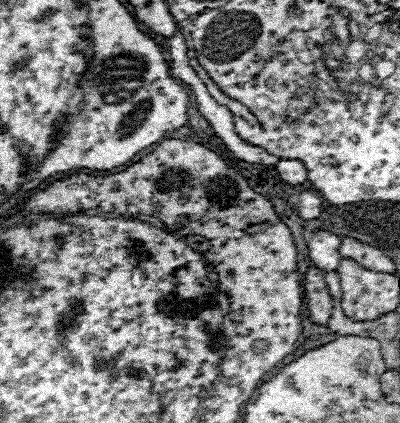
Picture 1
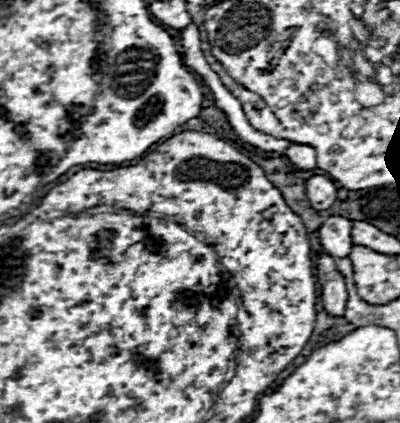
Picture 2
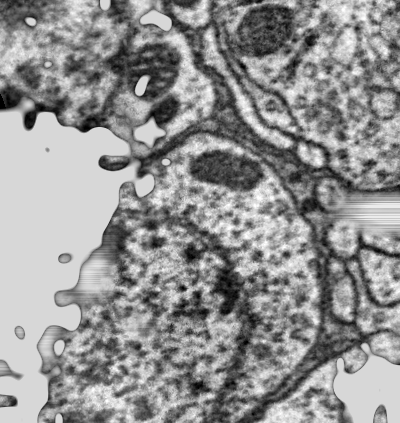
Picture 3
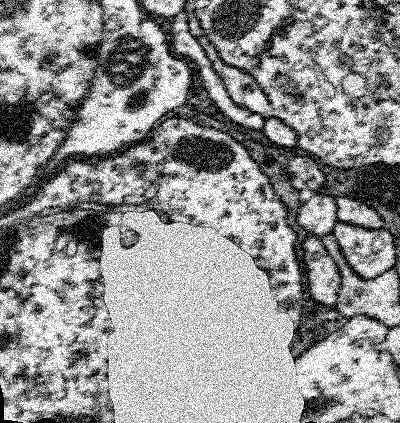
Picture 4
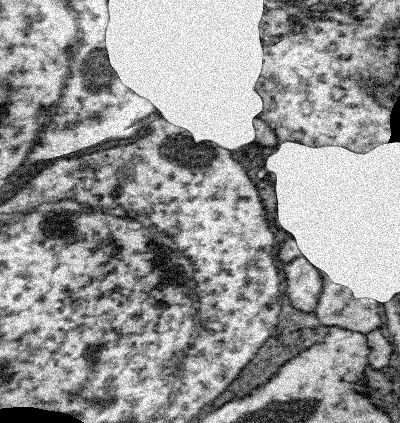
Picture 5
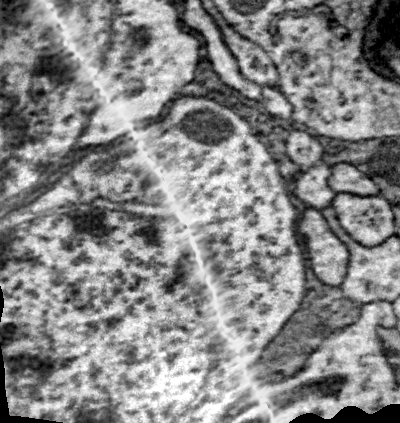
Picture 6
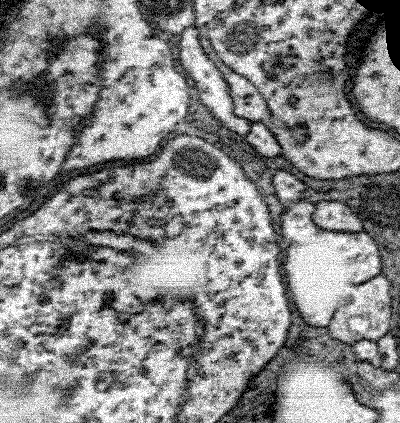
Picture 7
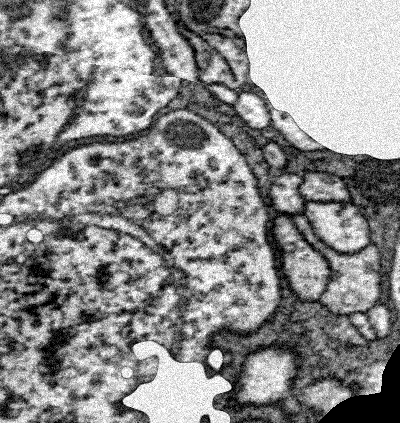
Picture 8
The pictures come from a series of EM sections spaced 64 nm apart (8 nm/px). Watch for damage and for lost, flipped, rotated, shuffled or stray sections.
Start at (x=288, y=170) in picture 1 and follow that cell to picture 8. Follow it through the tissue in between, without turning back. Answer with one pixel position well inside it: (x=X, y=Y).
(x=249, y=106)

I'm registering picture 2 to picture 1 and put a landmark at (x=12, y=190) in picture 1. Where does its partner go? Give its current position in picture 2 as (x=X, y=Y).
(x=26, y=185)

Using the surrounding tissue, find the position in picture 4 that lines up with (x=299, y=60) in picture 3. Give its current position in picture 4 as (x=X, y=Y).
(x=270, y=44)

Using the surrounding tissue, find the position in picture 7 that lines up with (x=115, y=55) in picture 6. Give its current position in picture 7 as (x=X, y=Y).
(x=107, y=93)

